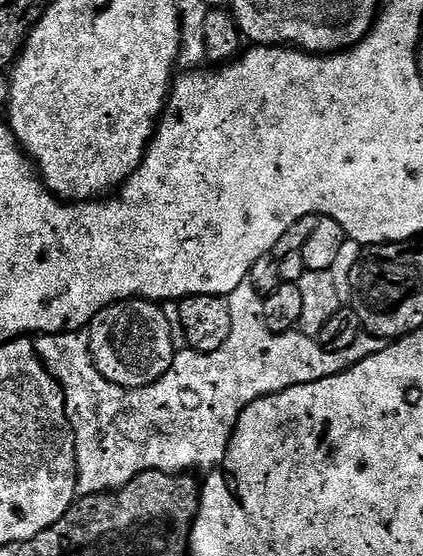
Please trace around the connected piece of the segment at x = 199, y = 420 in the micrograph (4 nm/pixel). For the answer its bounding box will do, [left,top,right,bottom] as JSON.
[38,282,390,497]

